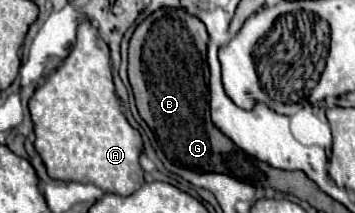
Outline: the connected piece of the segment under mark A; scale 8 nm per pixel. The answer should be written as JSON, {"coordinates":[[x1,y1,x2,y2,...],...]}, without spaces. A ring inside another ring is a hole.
{"coordinates":[[82,21,78,25,78,37,72,47,72,53,66,57,62,67,52,77,48,77,48,81,42,87,36,89,36,93,28,101,28,107,32,113,36,133,34,147,42,155,42,161,52,179,92,183,106,193,122,197,132,195,144,185,144,171,138,163,138,157,142,153,142,137,126,121,120,109,120,99,116,97,112,83,110,49,100,37,98,29,94,29,88,21]]}

